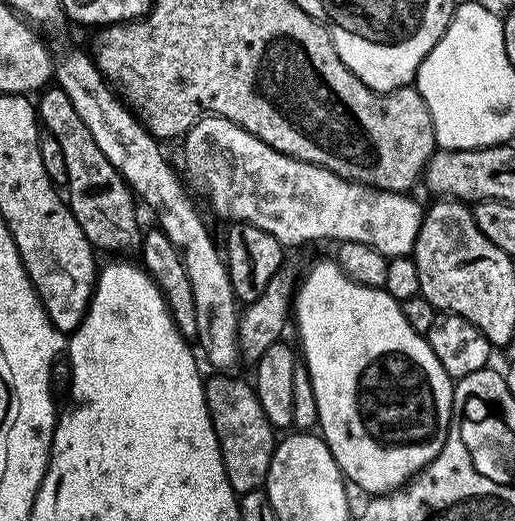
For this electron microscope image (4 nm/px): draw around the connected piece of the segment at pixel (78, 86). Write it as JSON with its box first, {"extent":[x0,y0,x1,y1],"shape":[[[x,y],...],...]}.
{"extent":[54,49,240,371],"shape":[[[70,49],[67,53],[57,54],[54,66],[54,77],[57,88],[62,89],[68,95],[69,102],[76,107],[77,114],[88,127],[89,134],[97,146],[103,151],[104,156],[119,172],[120,176],[129,185],[130,192],[139,202],[151,205],[158,212],[157,228],[172,239],[172,243],[180,251],[184,259],[184,267],[188,267],[188,280],[192,283],[192,296],[196,299],[196,338],[197,348],[202,348],[201,356],[210,360],[211,370],[230,371],[234,364],[239,364],[240,350],[238,348],[238,322],[240,320],[240,305],[234,295],[234,288],[230,282],[230,273],[226,270],[226,259],[223,250],[214,242],[210,229],[206,226],[204,218],[198,214],[193,201],[182,187],[182,181],[178,178],[176,170],[170,166],[168,158],[162,154],[159,138],[154,137],[142,124],[129,104],[112,88],[111,82],[107,81],[98,70],[93,56],[89,52],[81,53],[78,49]]]}

